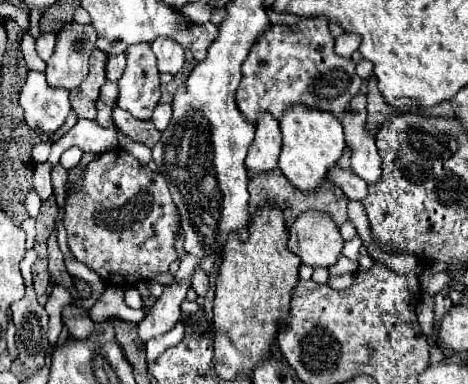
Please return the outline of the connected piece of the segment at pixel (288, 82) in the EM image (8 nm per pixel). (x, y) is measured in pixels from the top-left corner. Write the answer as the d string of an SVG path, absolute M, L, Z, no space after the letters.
M310 16L292 26L272 26L266 36L254 44L250 58L246 58L242 66L236 104L250 122L256 122L264 110L280 120L282 112L292 104L328 110L340 118L342 112L348 110L348 102L360 92L360 86L362 78L354 72L352 58L334 54L334 36L328 30L328 20Z

